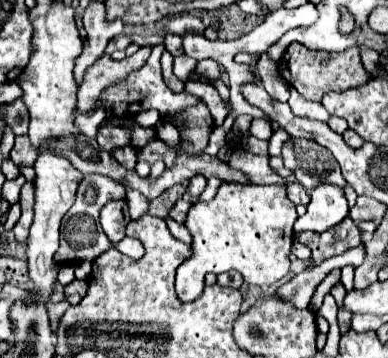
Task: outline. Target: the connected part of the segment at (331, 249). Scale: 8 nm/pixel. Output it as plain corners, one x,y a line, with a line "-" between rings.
344,218
336,228
330,228
328,232
316,234
316,232
302,232
298,234
298,240
312,248
312,266
322,264
330,256
338,256
346,252
348,248
354,248
360,244
360,228
350,220

